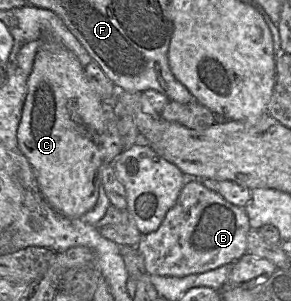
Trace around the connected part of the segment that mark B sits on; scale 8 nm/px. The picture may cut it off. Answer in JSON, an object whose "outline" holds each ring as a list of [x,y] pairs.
{"outline":[[[200,180],[184,184],[175,205],[167,212],[160,227],[143,235],[136,245],[149,274],[182,277],[203,273],[239,260],[247,251],[250,222],[244,207],[231,204],[220,194],[207,188]]]}

